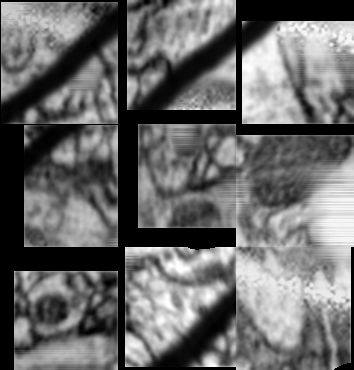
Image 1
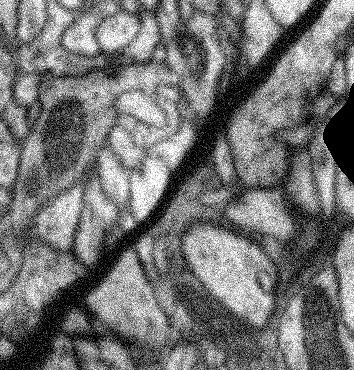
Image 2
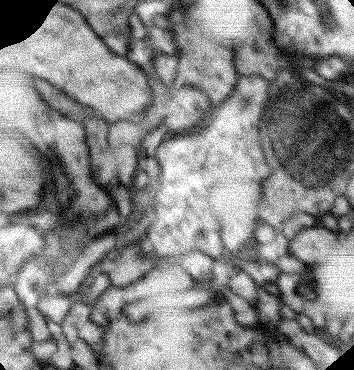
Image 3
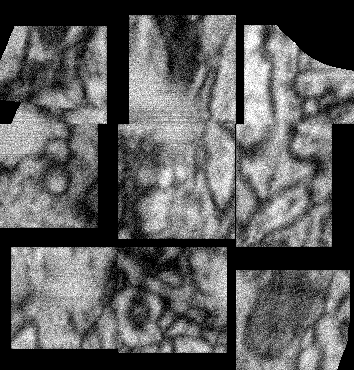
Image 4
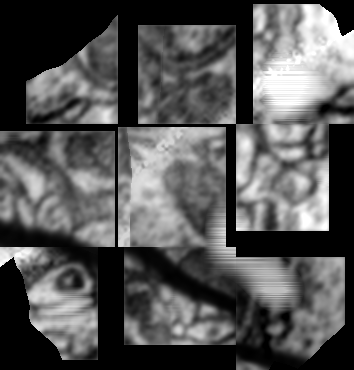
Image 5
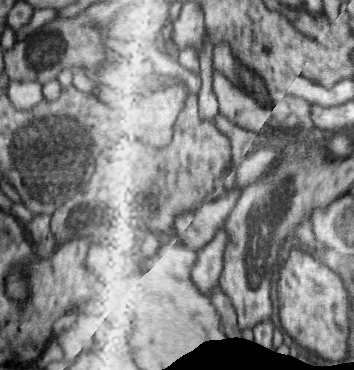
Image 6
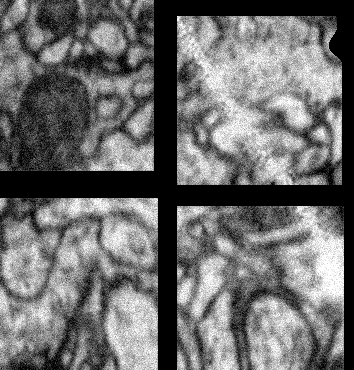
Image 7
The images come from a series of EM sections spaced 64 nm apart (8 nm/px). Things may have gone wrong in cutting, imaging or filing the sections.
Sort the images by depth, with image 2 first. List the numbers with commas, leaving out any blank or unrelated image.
2, 4, 1, 7, 3, 6, 5

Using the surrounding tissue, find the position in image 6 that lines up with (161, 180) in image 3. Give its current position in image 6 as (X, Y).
(187, 203)

